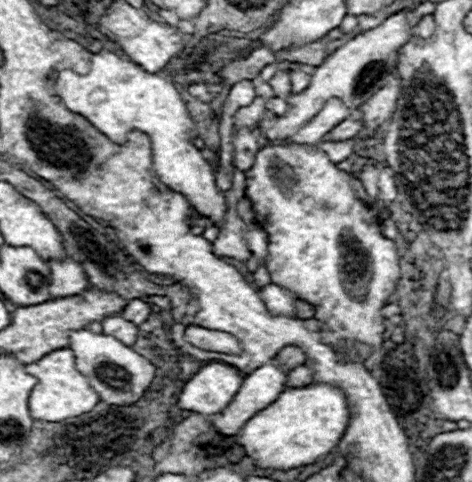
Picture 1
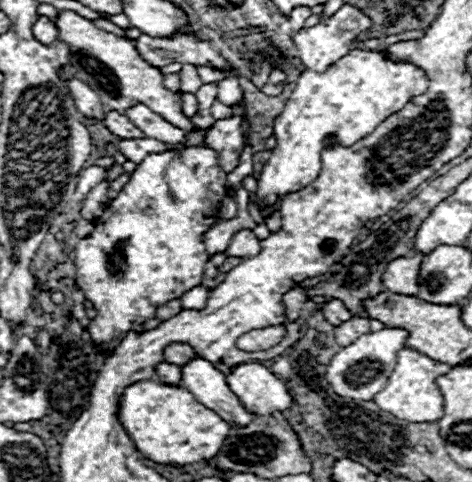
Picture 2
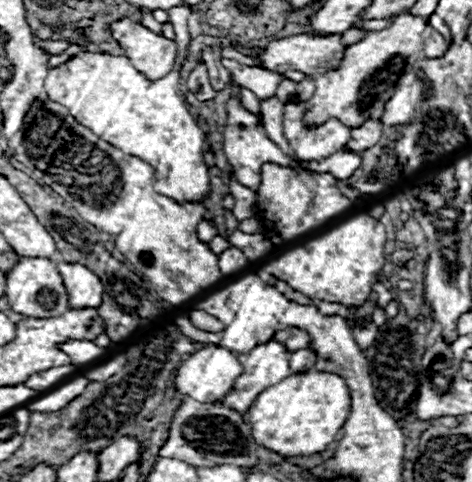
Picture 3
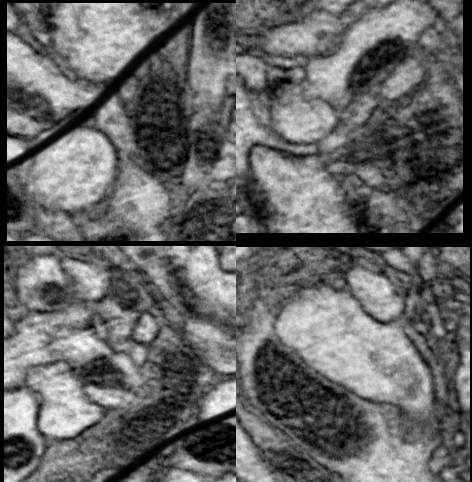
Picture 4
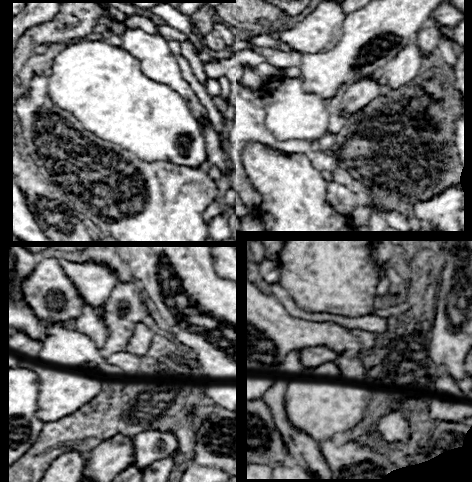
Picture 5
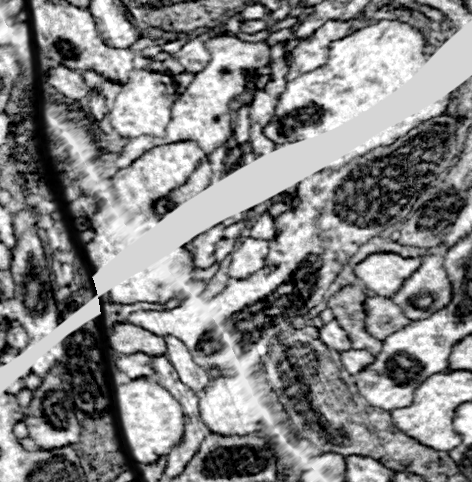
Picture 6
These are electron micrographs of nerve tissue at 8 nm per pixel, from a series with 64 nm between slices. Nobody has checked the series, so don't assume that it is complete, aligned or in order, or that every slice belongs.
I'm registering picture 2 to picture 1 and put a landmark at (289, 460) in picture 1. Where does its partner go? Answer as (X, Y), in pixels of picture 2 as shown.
(182, 460)

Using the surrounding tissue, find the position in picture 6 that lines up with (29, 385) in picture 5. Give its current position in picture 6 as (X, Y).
(461, 413)

